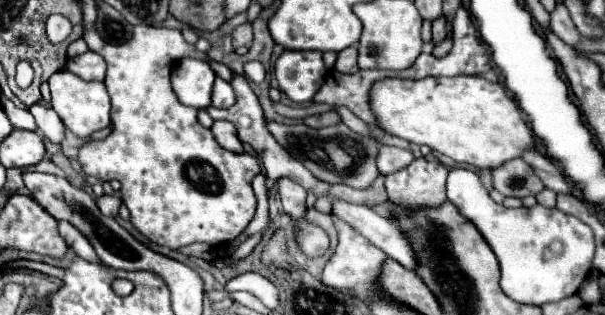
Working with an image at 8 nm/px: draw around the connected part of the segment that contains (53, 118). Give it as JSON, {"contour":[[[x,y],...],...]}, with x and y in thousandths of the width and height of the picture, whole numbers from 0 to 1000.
{"contour":[[[66,327],[53,333],[46,352],[50,352],[50,359],[56,365],[56,378],[60,378],[63,422],[66,422],[69,435],[83,441],[86,454],[99,454],[99,448],[96,448],[96,429],[102,429],[102,397],[96,403],[99,371],[96,371],[79,333],[66,333]]]}

